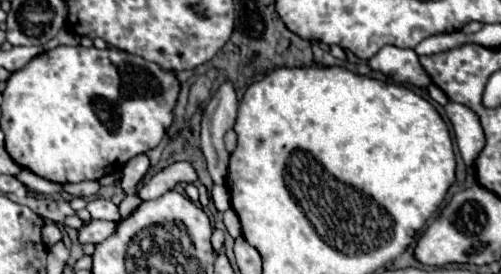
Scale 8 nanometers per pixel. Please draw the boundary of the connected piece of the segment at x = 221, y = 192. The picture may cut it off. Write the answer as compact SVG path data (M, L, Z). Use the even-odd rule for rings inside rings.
M214 185L210 197L212 197L212 201L214 201L214 205L216 205L218 211L226 211L226 209L230 207L230 193L228 193L226 187L222 187L222 185Z

